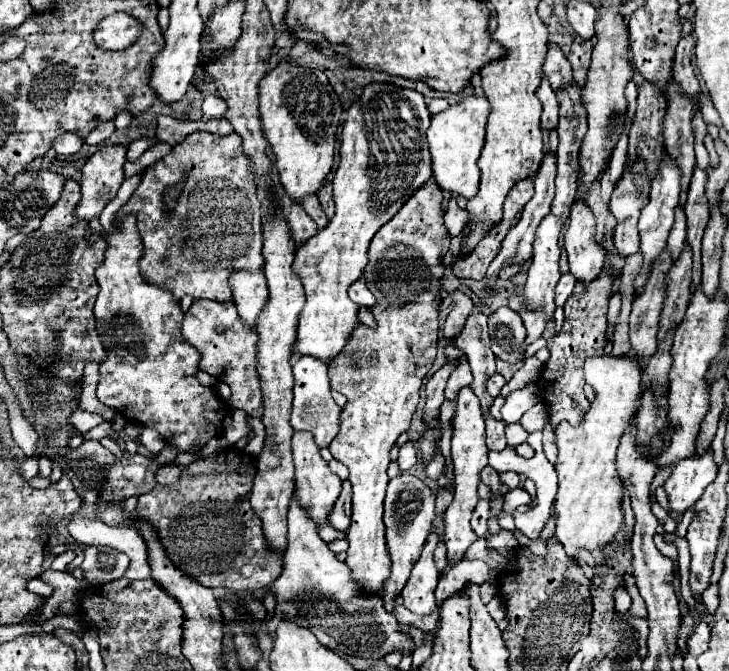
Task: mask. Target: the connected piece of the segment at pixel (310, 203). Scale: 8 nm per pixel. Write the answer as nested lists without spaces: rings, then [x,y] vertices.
[[[313,193],[313,197],[305,197],[303,209],[315,219],[315,223],[317,223],[319,229],[327,227],[327,217],[325,217],[325,213],[323,213],[323,209],[321,209],[321,203],[319,203],[319,199],[317,199],[315,193]]]

